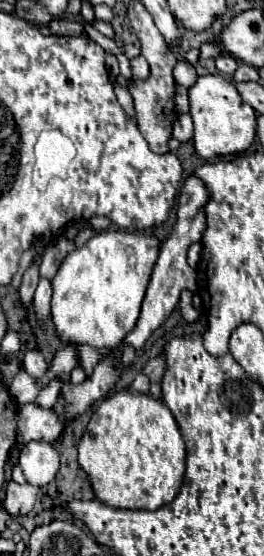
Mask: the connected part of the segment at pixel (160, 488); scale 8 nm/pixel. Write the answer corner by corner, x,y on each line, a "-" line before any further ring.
128,389
118,391
100,403
78,443
78,463
86,473
96,499
104,505
120,509
154,511
172,501
180,491
180,481
184,477
184,457
184,439
170,409
160,403
160,399
152,399
148,393
134,395

